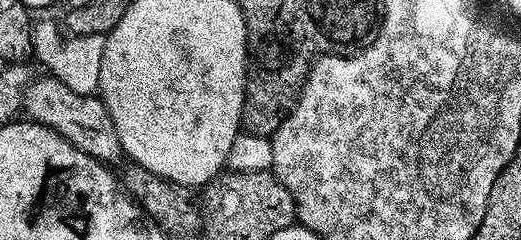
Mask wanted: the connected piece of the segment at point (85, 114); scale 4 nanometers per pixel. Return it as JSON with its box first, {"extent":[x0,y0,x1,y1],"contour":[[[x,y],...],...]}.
{"extent":[23,75,122,163],"contour":[[[44,75],[38,79],[30,80],[25,89],[23,113],[30,121],[36,121],[38,125],[46,125],[53,129],[63,139],[67,139],[79,151],[91,155],[96,161],[113,163],[118,156],[122,156],[121,140],[115,131],[115,123],[107,111],[104,101],[100,96],[79,95],[79,91],[71,91],[67,83],[58,81],[52,75]]]}

